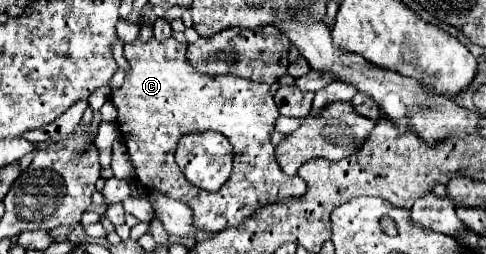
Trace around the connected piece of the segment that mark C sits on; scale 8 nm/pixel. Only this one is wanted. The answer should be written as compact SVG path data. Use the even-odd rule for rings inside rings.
M174 37L168 41L158 43L156 39L144 43L140 39L124 45L124 57L132 65L132 71L126 75L126 81L120 89L112 93L112 101L118 109L118 127L122 133L122 139L128 147L128 157L132 167L136 169L136 181L144 187L146 193L160 191L166 197L178 199L186 203L194 211L194 221L198 227L204 227L208 231L222 231L226 227L236 227L244 219L252 217L258 209L264 205L274 205L284 199L298 199L306 193L306 183L300 177L288 177L276 163L274 157L274 145L270 143L270 137L274 133L276 119L280 117L278 107L272 99L270 87L264 83L252 83L240 77L206 77L200 75L188 65L186 57L186 43L178 43ZM202 131L216 131L222 133L230 145L234 147L234 167L230 179L214 193L202 191L200 187L192 185L184 173L178 169L174 161L174 153L178 147L180 137L188 133L202 133Z

